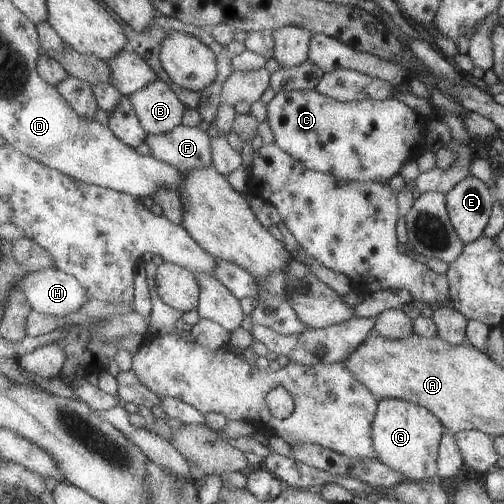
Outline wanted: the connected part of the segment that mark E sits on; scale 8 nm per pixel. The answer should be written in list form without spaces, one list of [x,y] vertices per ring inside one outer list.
[[[470,175],[446,198],[450,220],[463,242],[473,243],[483,237],[497,204],[490,186],[481,178]]]

